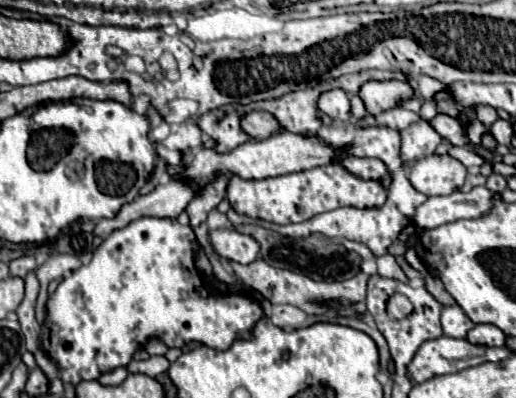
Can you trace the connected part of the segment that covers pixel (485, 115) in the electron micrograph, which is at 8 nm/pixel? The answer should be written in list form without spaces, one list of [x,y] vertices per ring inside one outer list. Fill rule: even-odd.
[[[479,105],[479,107],[475,107],[475,115],[477,115],[477,119],[479,119],[481,123],[485,123],[485,125],[491,125],[491,123],[497,119],[497,111],[495,111],[493,107],[489,107],[489,105]]]

